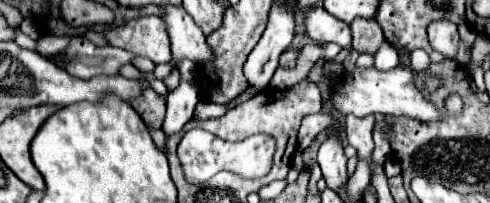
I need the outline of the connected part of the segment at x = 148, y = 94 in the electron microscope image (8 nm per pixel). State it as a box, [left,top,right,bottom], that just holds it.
[130,78,166,128]

